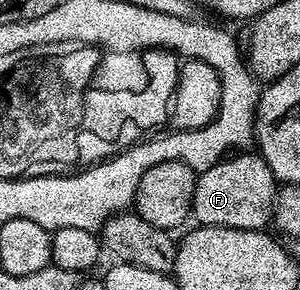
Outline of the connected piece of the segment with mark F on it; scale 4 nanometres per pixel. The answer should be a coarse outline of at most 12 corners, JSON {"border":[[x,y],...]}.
{"border":[[255,152],[197,176],[200,225],[273,224],[278,182]]}

